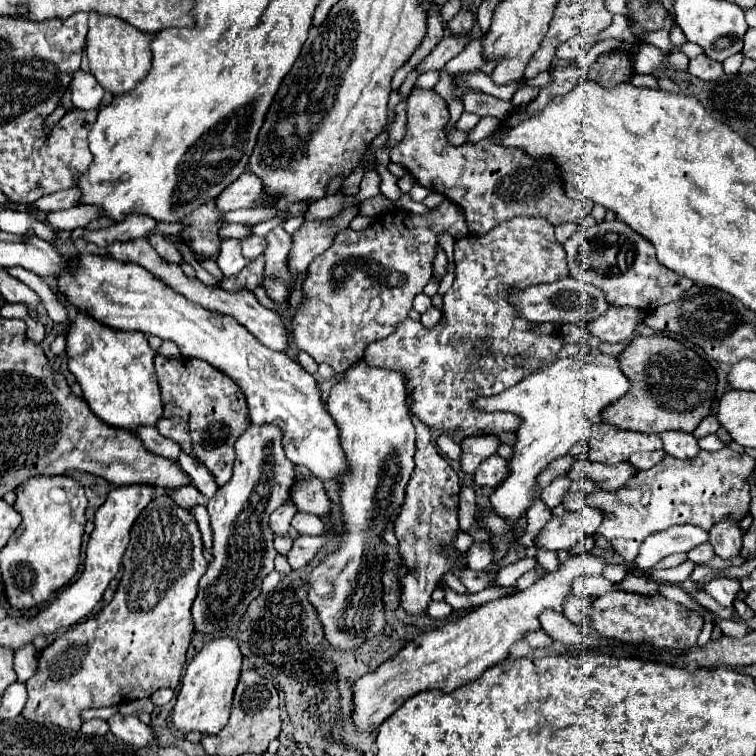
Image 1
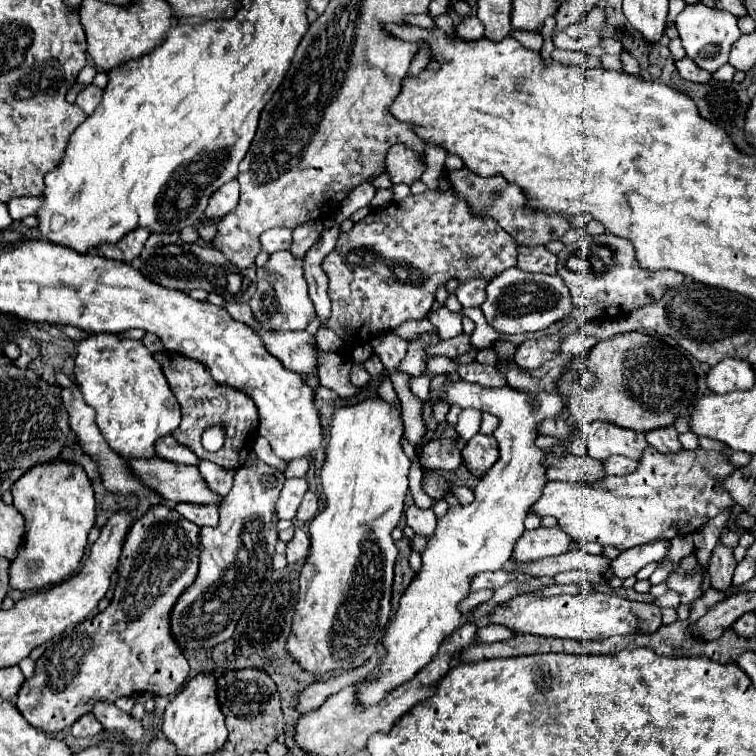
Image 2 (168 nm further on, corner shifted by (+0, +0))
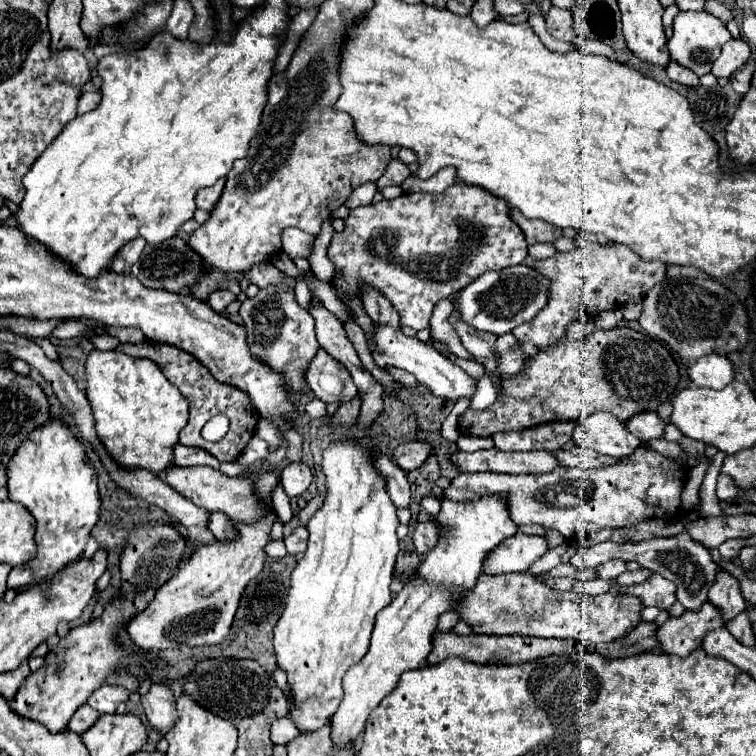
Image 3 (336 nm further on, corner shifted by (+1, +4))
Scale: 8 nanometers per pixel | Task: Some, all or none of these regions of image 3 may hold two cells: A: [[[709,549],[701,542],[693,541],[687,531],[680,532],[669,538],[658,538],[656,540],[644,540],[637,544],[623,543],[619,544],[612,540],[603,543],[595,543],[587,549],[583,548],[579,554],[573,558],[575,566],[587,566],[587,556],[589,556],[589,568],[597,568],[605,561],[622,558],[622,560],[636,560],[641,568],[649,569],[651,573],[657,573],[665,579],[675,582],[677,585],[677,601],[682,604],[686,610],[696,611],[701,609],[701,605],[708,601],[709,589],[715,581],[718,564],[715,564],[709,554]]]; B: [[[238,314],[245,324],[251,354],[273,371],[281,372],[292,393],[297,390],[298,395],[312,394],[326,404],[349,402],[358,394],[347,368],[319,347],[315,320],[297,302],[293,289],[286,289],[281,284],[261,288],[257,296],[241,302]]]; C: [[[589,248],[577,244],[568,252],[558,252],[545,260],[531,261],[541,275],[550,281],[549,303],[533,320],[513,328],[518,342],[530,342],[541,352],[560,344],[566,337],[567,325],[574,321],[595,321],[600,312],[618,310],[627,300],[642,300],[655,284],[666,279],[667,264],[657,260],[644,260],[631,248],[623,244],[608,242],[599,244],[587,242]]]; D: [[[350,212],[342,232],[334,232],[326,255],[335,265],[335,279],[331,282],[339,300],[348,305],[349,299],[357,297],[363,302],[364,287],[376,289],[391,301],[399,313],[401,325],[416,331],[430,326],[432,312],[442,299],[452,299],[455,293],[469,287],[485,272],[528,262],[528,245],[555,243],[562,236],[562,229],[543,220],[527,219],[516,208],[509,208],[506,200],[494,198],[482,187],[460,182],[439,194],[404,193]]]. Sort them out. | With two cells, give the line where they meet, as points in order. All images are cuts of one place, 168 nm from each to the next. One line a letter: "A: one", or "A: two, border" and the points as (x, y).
A: one
B: two, border (319, 348), (308, 362), (304, 372), (304, 380), (311, 393)
C: one
D: two, border (509, 208), (508, 214), (521, 230), (527, 245)

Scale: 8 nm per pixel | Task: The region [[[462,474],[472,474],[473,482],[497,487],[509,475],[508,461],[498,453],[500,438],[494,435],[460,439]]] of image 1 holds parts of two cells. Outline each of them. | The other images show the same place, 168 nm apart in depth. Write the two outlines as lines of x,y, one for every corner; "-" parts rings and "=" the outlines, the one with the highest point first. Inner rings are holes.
494,435
473,436
460,439
462,474
473,474
476,468
490,456
497,455
500,438
=
500,455
490,456
490,459
481,462
475,473
473,482
479,485
488,484
489,487
497,487
509,475
508,461

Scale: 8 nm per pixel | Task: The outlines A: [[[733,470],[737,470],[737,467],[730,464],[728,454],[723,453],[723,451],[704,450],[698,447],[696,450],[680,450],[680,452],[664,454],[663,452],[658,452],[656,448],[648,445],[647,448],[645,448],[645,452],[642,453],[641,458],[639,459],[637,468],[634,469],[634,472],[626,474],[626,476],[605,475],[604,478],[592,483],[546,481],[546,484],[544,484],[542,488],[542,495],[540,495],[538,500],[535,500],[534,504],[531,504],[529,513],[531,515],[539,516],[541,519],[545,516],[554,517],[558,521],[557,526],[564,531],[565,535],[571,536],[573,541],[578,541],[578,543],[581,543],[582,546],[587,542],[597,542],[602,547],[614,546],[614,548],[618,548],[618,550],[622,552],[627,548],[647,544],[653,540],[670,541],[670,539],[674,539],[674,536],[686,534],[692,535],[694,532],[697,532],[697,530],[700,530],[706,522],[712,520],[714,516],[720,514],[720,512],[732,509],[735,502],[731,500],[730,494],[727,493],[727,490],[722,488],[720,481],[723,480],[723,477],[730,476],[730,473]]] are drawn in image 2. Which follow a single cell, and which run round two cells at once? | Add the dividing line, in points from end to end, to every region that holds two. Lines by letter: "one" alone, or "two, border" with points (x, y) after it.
A: one

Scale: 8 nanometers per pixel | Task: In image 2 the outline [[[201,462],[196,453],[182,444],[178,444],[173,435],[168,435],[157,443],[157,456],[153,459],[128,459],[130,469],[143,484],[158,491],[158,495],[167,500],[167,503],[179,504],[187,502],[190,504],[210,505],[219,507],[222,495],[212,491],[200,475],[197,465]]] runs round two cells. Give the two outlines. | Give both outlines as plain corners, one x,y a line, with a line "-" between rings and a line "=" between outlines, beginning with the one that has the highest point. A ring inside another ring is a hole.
168,435
157,443
157,455
159,458
184,465
198,465
201,462
196,453
182,444
178,444
173,435
=
158,455
153,459
128,459
130,469
143,484
158,491
158,495
167,500
167,503
179,504
180,502
187,502
190,504
210,505
214,504
219,507
222,495
212,491
200,475
197,465
184,465
174,462
167,462

